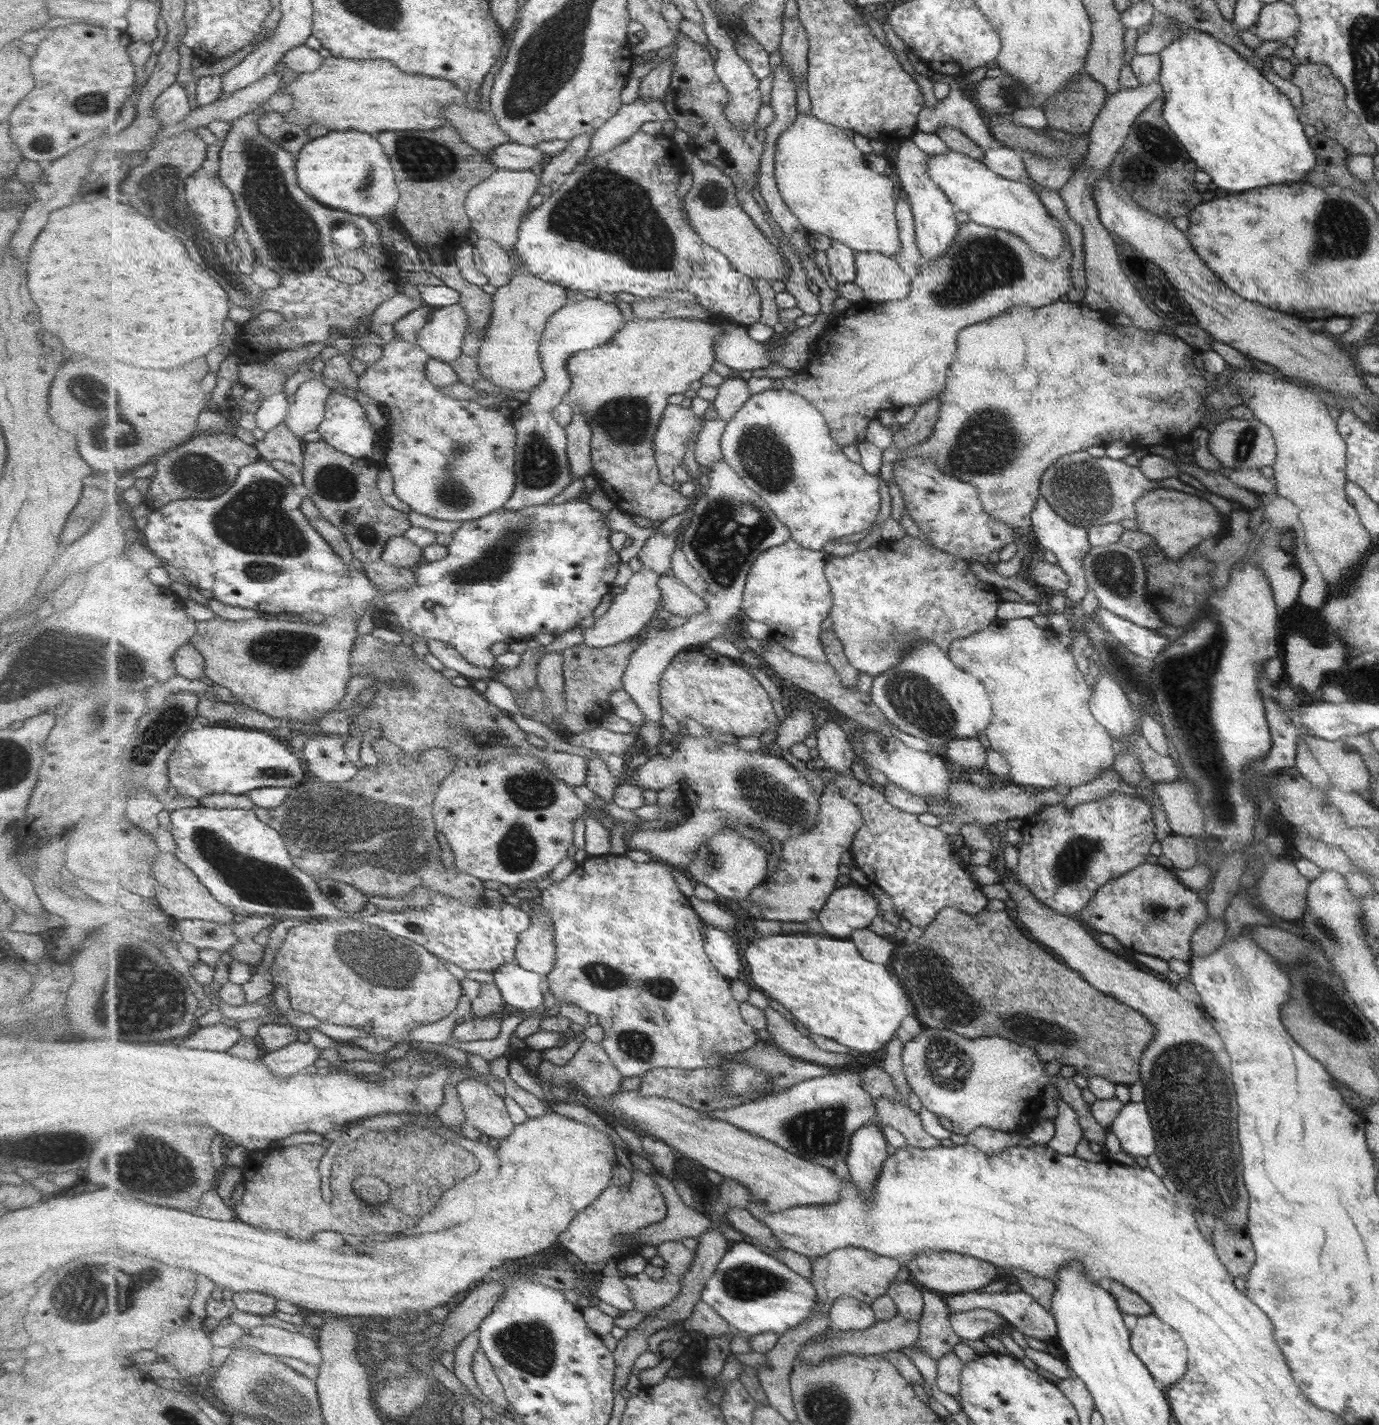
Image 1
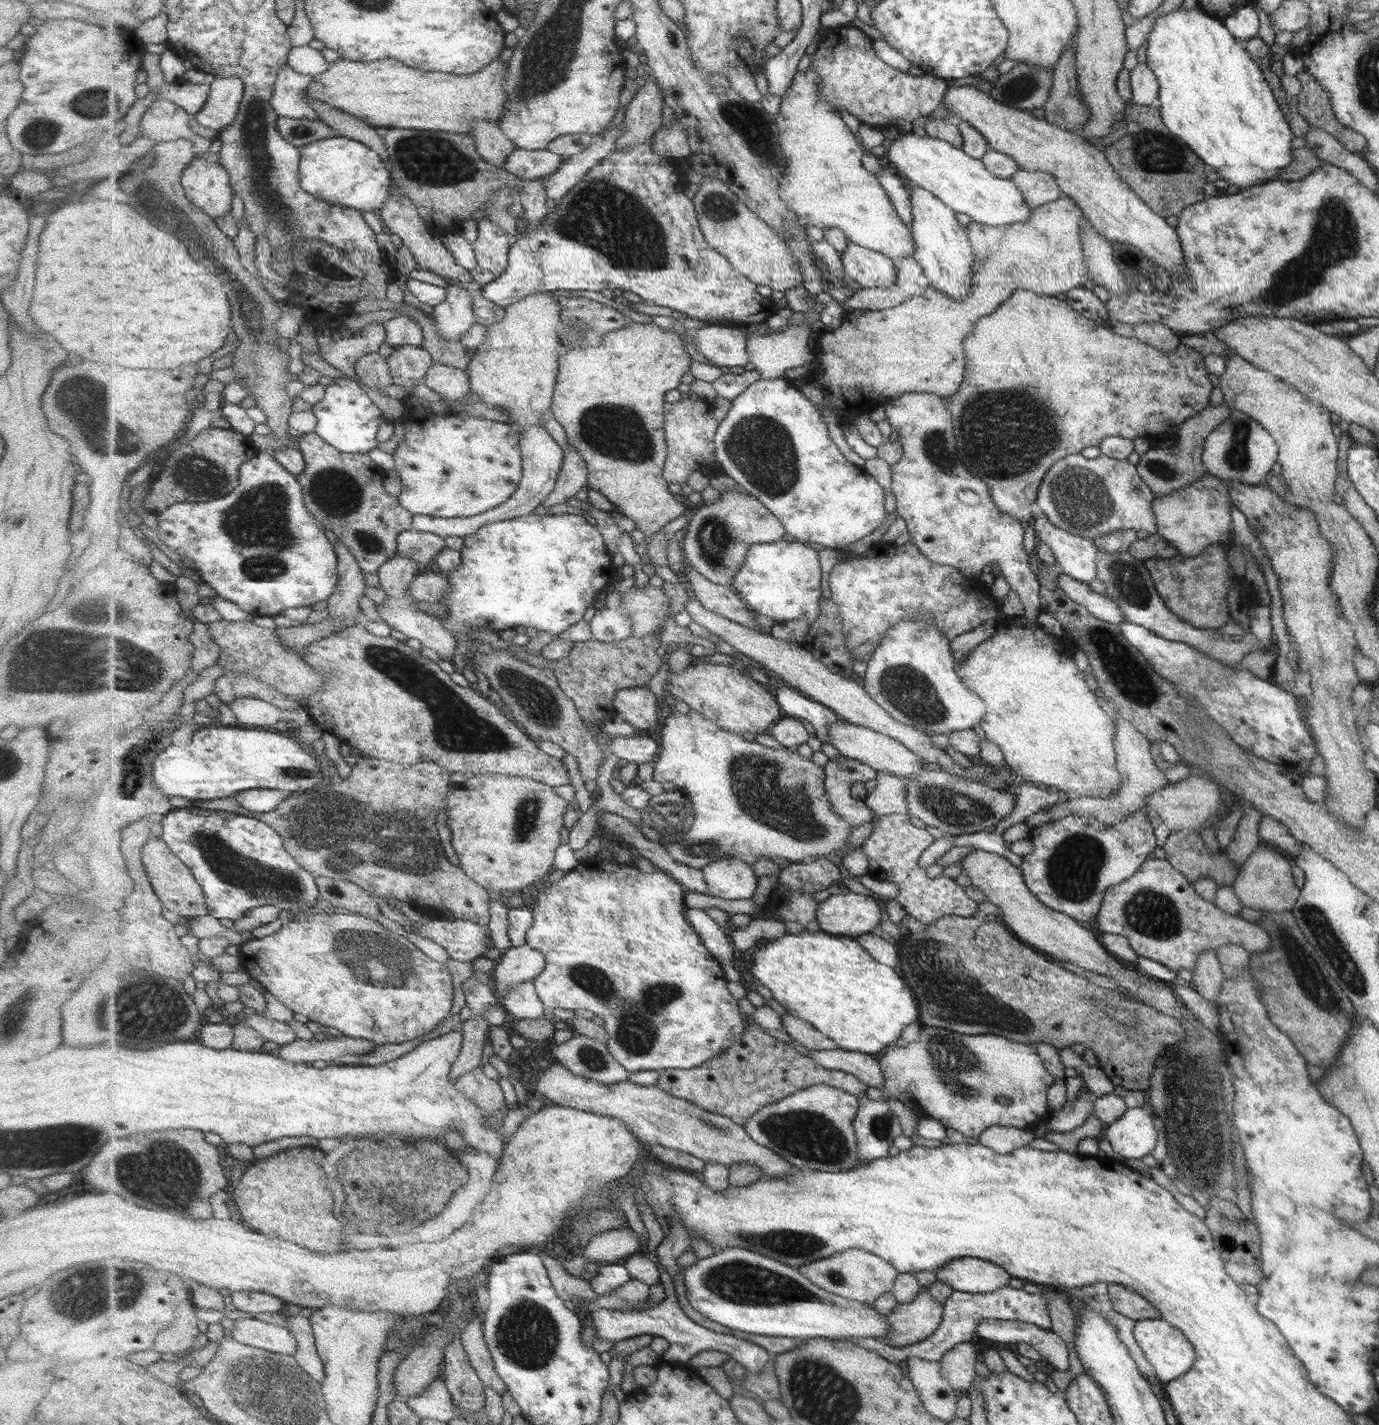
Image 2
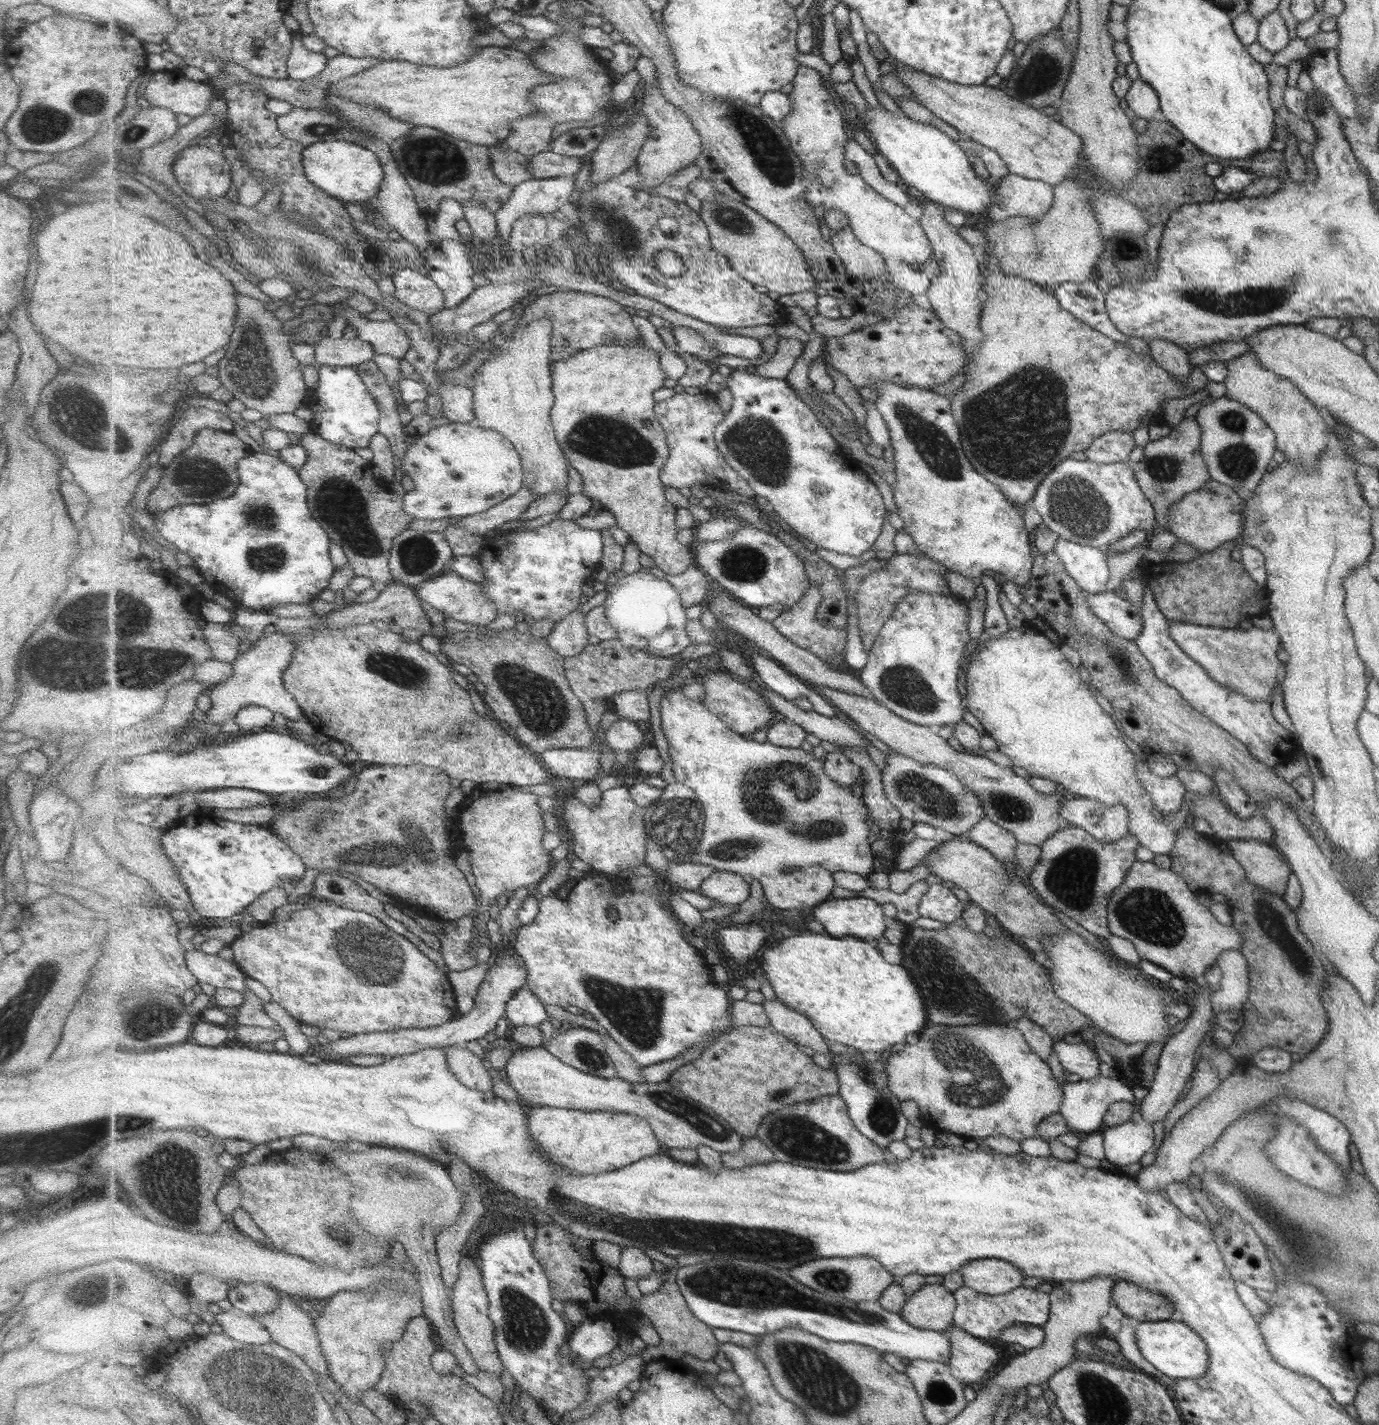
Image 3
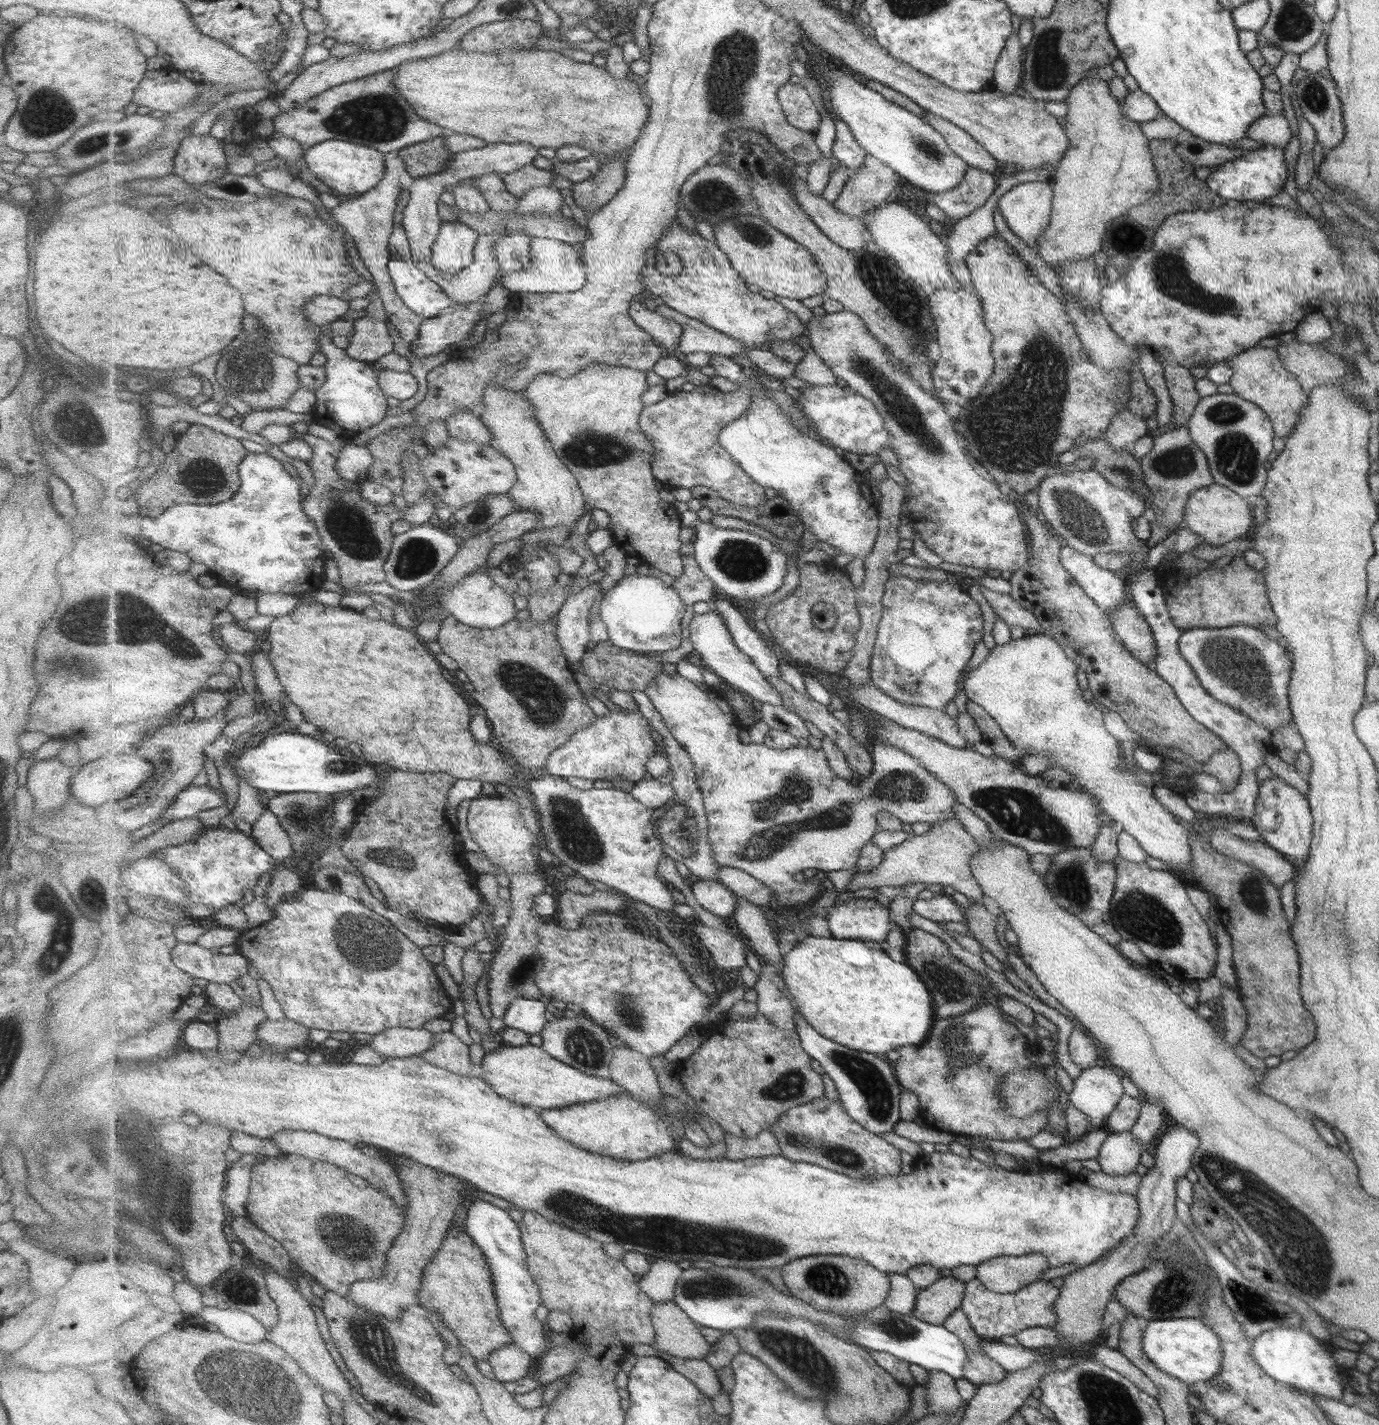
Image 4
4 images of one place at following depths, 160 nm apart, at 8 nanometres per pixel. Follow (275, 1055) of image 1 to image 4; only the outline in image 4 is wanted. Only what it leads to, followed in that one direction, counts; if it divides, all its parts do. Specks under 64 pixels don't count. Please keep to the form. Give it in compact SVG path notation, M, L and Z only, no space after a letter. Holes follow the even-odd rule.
M393 1027L373 1035L369 1046L378 1054L391 1058L405 1058L423 1054L435 1042L435 1033L429 1030Z

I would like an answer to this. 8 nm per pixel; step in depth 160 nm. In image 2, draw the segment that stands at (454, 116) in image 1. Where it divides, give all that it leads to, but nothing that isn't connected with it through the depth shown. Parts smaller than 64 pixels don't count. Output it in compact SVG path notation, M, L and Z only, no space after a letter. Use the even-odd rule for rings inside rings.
M474 120L473 136L478 146L479 154L487 162L504 168L508 158L518 149L518 146L505 134L500 123L488 120Z

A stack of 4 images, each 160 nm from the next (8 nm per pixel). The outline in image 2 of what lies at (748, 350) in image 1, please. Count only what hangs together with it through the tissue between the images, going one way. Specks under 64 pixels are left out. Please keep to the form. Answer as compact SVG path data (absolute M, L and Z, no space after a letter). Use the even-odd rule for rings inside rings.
M712 325L689 333L696 350L704 355L709 363L717 366L745 366L750 362L747 339L742 332L734 328Z

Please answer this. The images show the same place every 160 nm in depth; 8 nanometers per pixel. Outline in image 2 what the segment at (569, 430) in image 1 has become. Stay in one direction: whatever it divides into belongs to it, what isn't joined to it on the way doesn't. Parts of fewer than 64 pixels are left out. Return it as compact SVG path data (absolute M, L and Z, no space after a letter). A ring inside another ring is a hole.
M570 446L566 452L564 463L553 492L542 502L542 506L555 506L563 504L575 494L579 494L588 484L588 466L583 460L582 454L577 452L574 446Z

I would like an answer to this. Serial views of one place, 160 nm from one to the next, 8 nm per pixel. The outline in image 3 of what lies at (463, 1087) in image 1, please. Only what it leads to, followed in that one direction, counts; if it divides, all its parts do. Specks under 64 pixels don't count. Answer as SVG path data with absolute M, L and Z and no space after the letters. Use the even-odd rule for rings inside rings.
M465 1046L444 1047L451 1072L465 1085L475 1091L491 1091L491 1074L481 1058Z

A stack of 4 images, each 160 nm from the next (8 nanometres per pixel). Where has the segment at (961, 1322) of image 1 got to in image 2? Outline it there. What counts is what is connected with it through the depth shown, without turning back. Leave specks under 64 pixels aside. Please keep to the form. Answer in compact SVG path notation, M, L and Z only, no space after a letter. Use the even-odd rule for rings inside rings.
M982 1320L975 1336L999 1344L1023 1343L1029 1345L1055 1373L1068 1369L1067 1345L1053 1331L1046 1331L1028 1322L1015 1320Z

